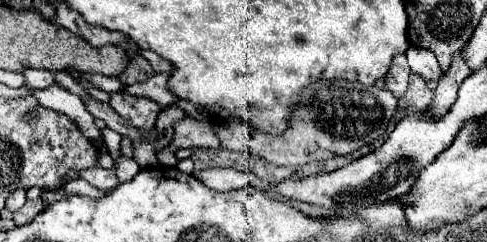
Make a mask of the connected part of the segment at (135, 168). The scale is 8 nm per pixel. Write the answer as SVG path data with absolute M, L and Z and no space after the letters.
M119 154L117 164L115 164L115 170L117 170L117 174L119 174L121 180L123 180L123 178L131 178L131 180L133 180L133 176L135 176L141 168L139 168L139 164L137 164L133 158L127 158L127 156L121 156L121 154Z

